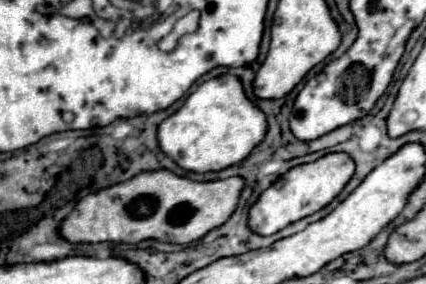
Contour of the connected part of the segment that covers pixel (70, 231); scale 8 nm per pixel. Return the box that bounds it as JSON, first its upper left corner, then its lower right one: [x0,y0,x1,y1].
[58,169,242,243]

